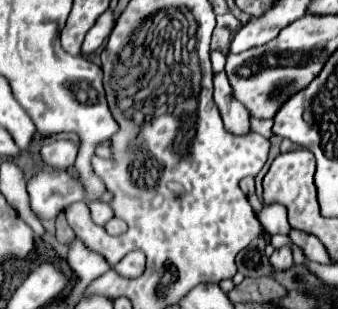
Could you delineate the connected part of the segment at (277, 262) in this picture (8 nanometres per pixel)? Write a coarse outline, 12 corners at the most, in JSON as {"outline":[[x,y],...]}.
{"outline":[[276,249],[270,263],[276,271],[292,267],[292,251]]}

